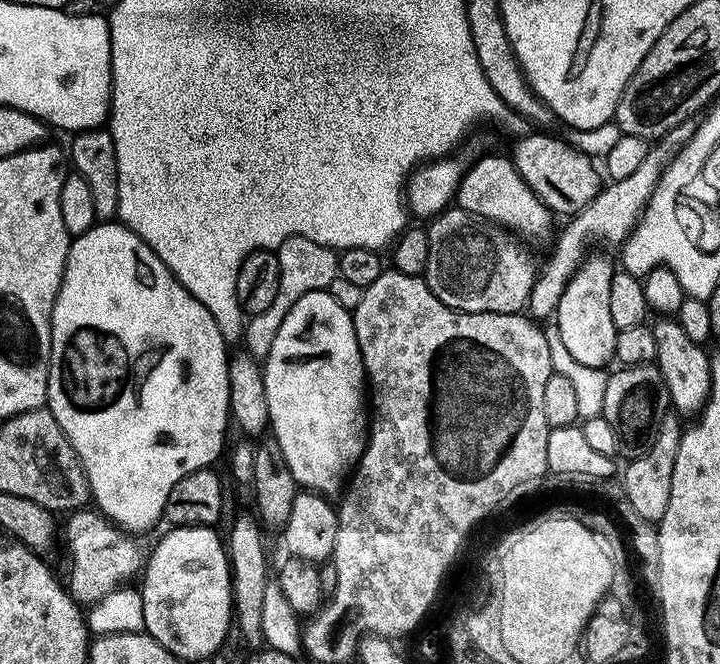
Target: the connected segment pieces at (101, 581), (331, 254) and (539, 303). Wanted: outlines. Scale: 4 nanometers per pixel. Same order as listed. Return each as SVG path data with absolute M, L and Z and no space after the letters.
M76 510L68 520L68 580L69 596L81 606L91 606L106 598L117 588L141 575L146 564L146 552L140 549L135 535L112 523L99 511Z
M301 236L286 238L275 253L279 264L278 291L274 294L274 301L269 309L247 319L242 337L245 351L260 348L260 344L256 344L256 336L272 336L272 339L275 339L283 319L289 314L295 302L307 293L325 291L330 282L339 275L339 255L333 249L320 246L308 238Z
M691 119L679 123L674 130L668 131L664 137L649 147L645 161L634 170L633 174L630 174L628 178L607 183L585 210L580 211L578 215L571 217L565 223L567 225L563 228L552 254L542 270L539 269L538 278L536 276L533 279L527 307L533 319L546 320L555 315L562 291L585 259L588 242L602 240L608 244L616 244L616 246L623 245L629 233L635 228L641 213L644 212L649 198L652 197L654 186L660 180L665 165L690 140L696 132L696 125L697 123Z

